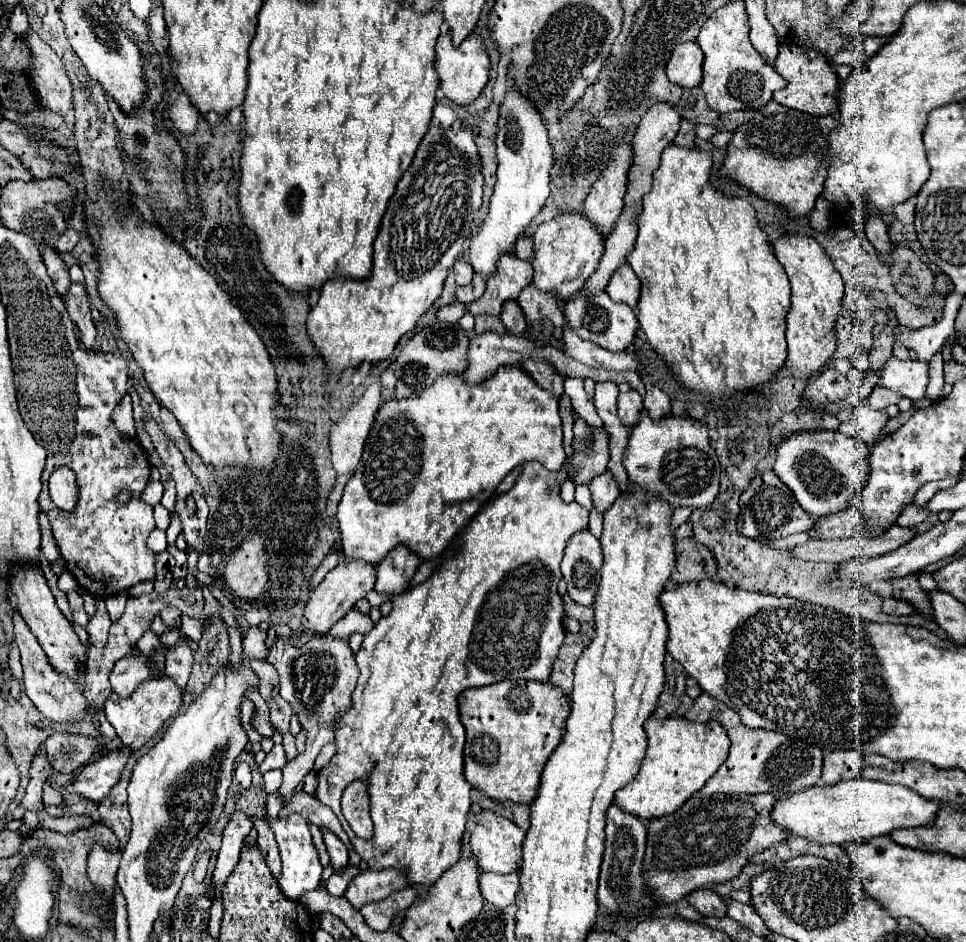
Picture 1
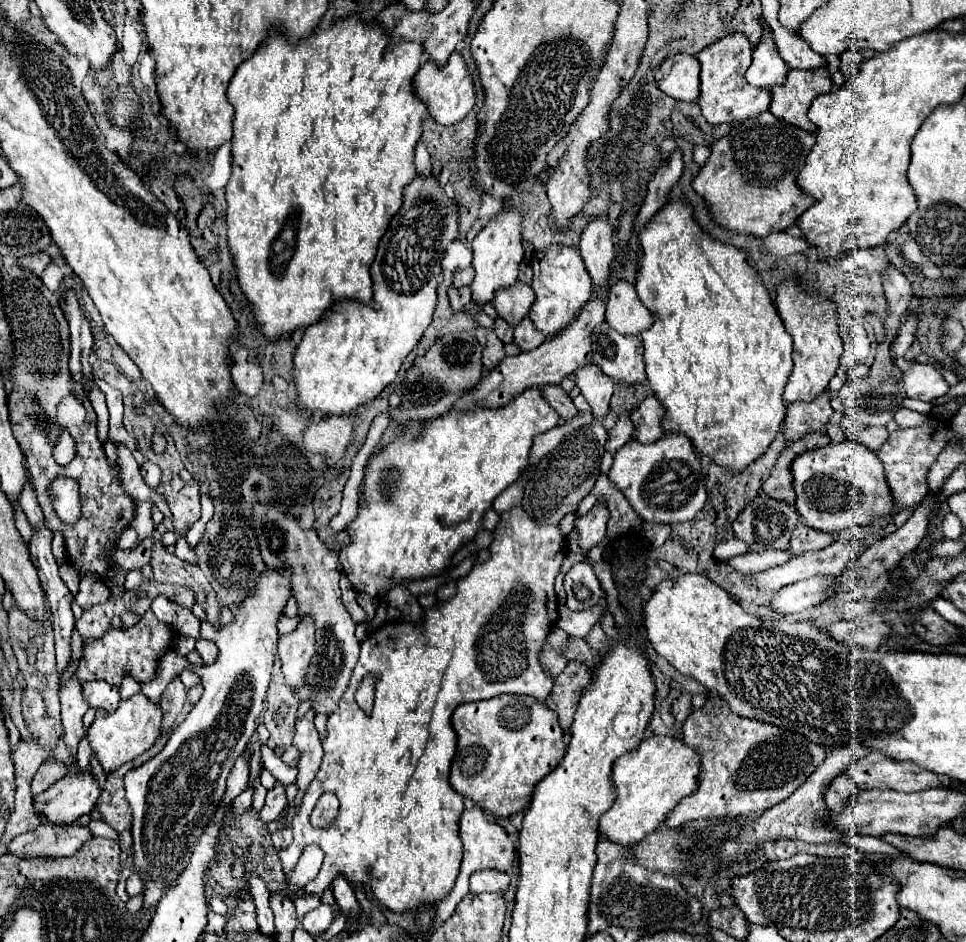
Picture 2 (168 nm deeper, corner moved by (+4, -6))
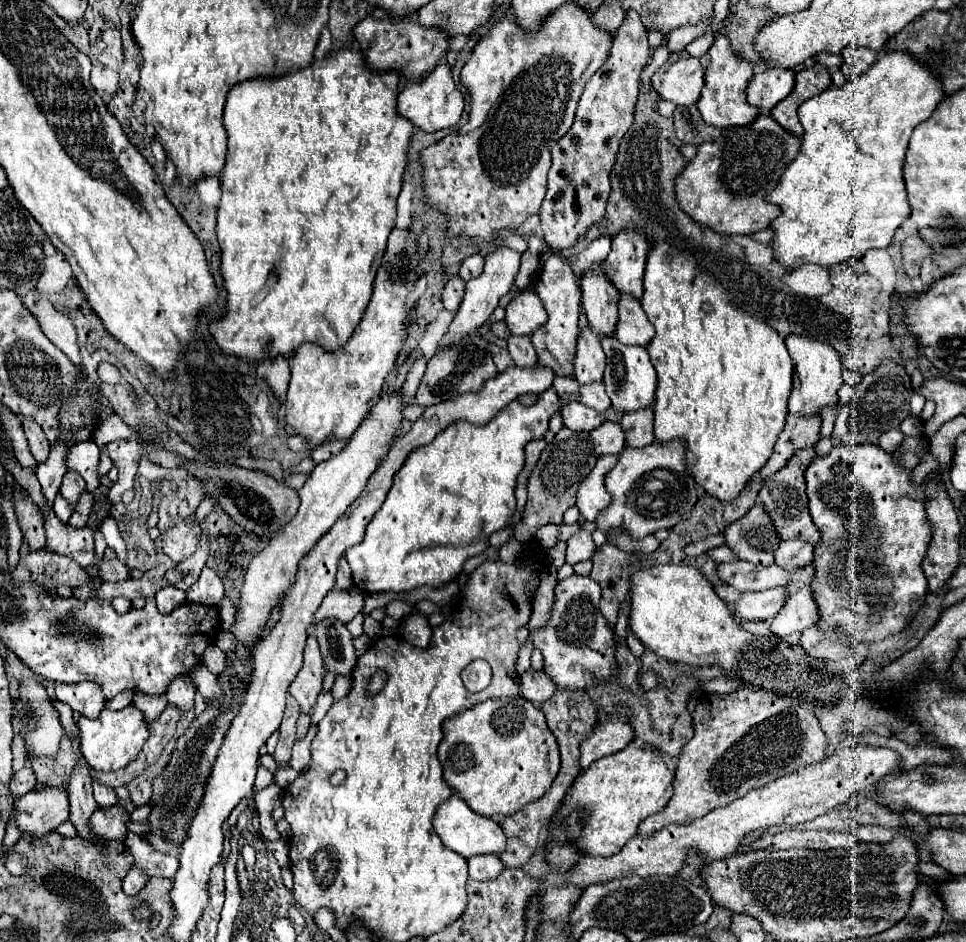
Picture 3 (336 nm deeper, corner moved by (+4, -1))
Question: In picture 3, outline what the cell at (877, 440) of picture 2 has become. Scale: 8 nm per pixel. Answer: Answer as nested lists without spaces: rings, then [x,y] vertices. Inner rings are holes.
[[[895,428],[895,430],[883,432],[877,440],[877,446],[883,448],[885,452],[893,452],[893,448],[897,448],[897,444],[901,444],[901,438],[903,438],[903,432],[899,428]]]

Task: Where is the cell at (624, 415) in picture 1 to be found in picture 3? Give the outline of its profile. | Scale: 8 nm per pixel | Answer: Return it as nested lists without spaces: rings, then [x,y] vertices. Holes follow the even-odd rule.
[[[603,422],[591,432],[595,454],[619,454],[625,448],[625,432],[619,422]]]

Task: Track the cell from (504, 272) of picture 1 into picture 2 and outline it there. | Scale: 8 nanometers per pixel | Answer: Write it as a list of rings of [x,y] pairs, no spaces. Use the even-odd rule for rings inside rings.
[[[517,281],[515,285],[507,287],[507,289],[499,289],[495,293],[493,305],[499,313],[499,317],[503,317],[509,325],[517,327],[525,315],[529,315],[529,309],[535,301],[535,293],[529,285]]]

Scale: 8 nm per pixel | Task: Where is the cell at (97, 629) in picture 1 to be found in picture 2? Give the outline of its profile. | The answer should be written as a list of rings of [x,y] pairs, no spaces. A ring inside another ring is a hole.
[[[125,675],[125,681],[123,681],[123,685],[121,685],[121,691],[119,691],[121,699],[125,701],[125,699],[133,697],[137,691],[139,691],[139,683],[137,683],[137,681],[135,681],[131,675]]]

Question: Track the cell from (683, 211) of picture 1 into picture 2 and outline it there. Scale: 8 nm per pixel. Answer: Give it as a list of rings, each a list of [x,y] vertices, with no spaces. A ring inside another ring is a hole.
[[[673,201],[667,203],[641,231],[639,235],[641,247],[643,247],[643,259],[641,259],[641,269],[639,269],[639,277],[635,283],[637,295],[641,299],[641,303],[651,311],[653,315],[653,327],[641,333],[643,345],[645,345],[645,369],[647,369],[647,379],[651,385],[651,391],[655,393],[655,397],[659,399],[659,403],[665,407],[665,415],[663,415],[663,429],[667,433],[681,433],[685,437],[691,439],[691,443],[695,445],[695,449],[699,453],[705,453],[715,465],[721,465],[723,469],[729,469],[731,473],[741,473],[741,469],[745,469],[747,465],[751,465],[753,461],[757,461],[757,457],[761,457],[769,445],[773,443],[783,419],[785,419],[785,405],[783,405],[783,389],[787,385],[789,373],[791,373],[791,337],[785,331],[785,325],[781,321],[781,317],[777,315],[773,301],[761,281],[761,277],[755,275],[753,267],[747,263],[747,253],[733,247],[733,245],[725,245],[717,239],[709,239],[709,235],[705,235],[697,221],[693,219],[693,209],[687,203],[681,201]]]

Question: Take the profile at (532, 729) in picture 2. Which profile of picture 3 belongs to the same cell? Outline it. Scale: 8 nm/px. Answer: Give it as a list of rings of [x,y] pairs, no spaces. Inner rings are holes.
[[[523,696],[513,698],[489,698],[451,716],[443,722],[443,740],[439,744],[439,760],[443,766],[445,782],[465,798],[465,802],[485,816],[515,814],[531,800],[541,798],[559,770],[559,746],[553,732],[547,726],[541,708],[535,708]]]

